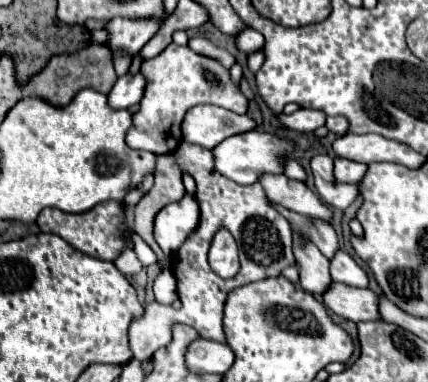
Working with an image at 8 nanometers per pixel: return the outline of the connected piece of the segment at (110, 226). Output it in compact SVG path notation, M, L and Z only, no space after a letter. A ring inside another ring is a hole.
M109 201L109 203L99 203L97 207L93 207L91 211L85 213L77 213L77 215L67 215L59 209L43 209L37 217L37 225L43 233L53 233L63 237L71 247L79 249L81 253L95 257L95 259L103 259L103 261L115 261L123 249L127 249L127 243L121 239L121 229L125 225L129 225L121 203Z

